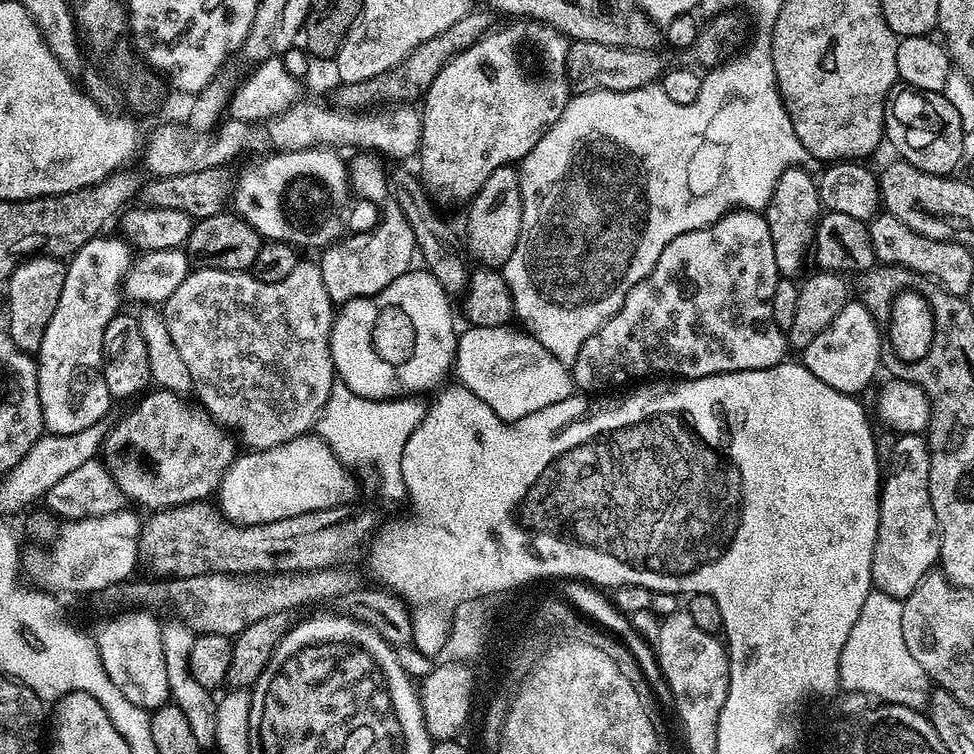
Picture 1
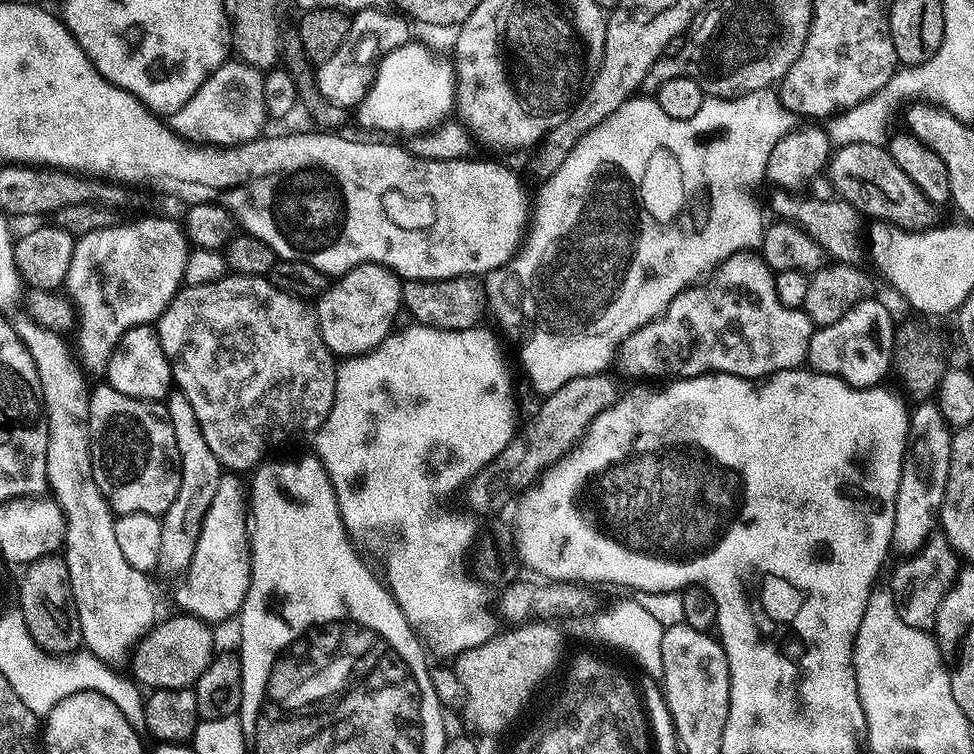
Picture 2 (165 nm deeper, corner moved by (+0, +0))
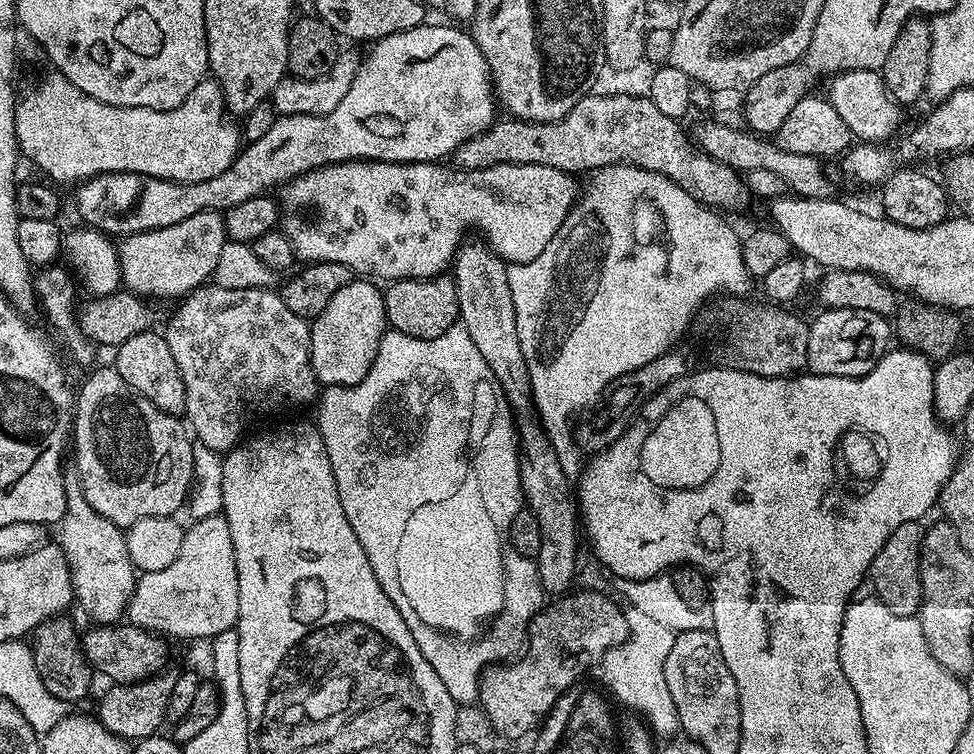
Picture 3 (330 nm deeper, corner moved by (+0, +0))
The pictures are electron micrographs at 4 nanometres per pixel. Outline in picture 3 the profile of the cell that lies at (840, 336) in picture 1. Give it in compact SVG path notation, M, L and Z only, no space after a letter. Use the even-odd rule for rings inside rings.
M833 308L821 311L821 316L814 319L808 325L808 367L807 371L813 376L865 376L870 370L874 370L877 362L883 358L884 353L889 351L890 344L888 339L892 340L894 336L894 328L885 317L878 314L870 314L870 310L834 310Z

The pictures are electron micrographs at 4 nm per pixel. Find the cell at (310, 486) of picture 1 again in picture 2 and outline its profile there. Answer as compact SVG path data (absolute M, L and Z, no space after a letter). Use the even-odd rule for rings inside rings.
M236 474L221 475L218 490L214 493L214 502L210 502L210 510L202 522L202 530L198 538L198 546L194 550L194 558L190 562L185 586L178 598L185 613L196 616L200 620L228 620L239 613L252 577L252 549L250 547L250 516L246 511L246 488L240 485L241 477Z

